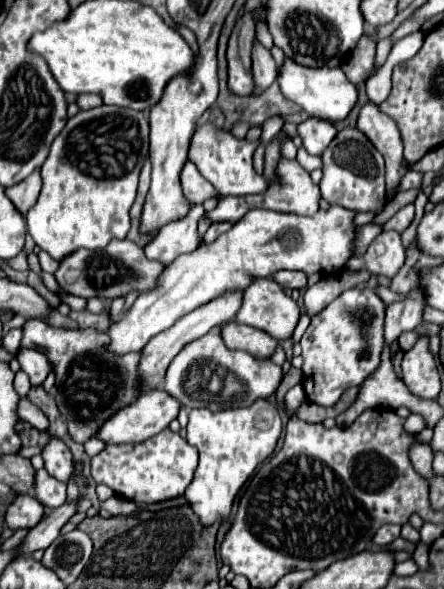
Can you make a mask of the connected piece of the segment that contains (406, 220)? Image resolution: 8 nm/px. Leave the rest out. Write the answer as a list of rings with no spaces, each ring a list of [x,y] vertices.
[[[408,204],[408,206],[404,206],[404,208],[400,208],[384,226],[382,226],[382,230],[396,230],[396,232],[404,232],[406,228],[408,228],[408,224],[412,222],[412,218],[414,218],[414,206],[412,204]]]

